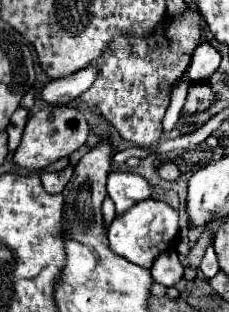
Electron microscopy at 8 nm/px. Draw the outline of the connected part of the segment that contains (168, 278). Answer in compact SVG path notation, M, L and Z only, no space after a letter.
M174 249L162 253L154 261L154 267L150 271L154 275L154 281L164 285L164 287L174 287L184 275L184 267L182 267L182 263L178 259L178 253Z

